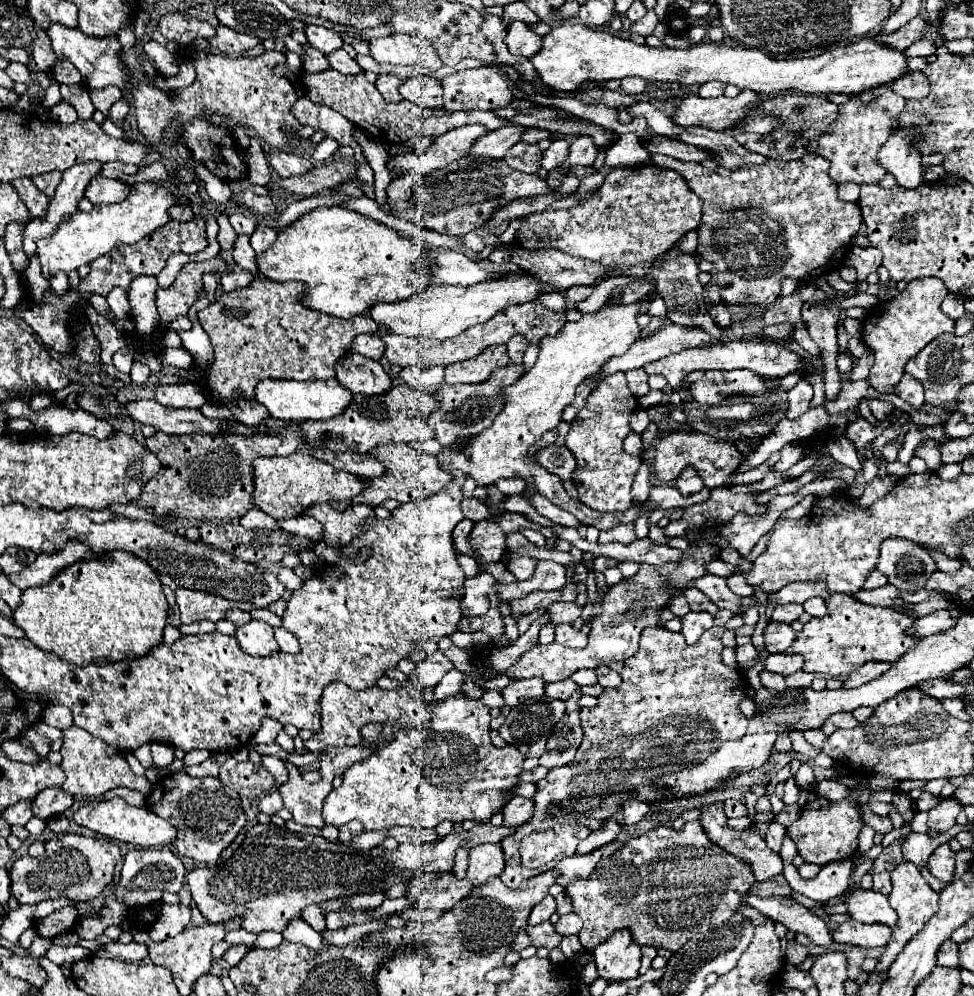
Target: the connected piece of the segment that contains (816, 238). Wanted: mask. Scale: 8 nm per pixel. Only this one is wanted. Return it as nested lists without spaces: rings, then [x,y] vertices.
[[[807,153],[803,159],[787,163],[779,159],[767,159],[765,165],[739,167],[733,171],[723,167],[709,171],[701,163],[685,163],[665,155],[651,155],[651,161],[659,167],[677,171],[687,181],[689,189],[703,199],[697,251],[703,259],[713,263],[711,283],[721,287],[723,301],[731,305],[747,303],[767,307],[779,297],[781,281],[785,277],[797,281],[813,281],[837,269],[833,265],[841,263],[847,247],[851,247],[853,237],[861,229],[859,205],[839,199],[837,183],[829,177],[831,163],[815,153]]]

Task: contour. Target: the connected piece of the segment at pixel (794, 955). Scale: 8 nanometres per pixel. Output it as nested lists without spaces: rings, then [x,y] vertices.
[[[789,941],[787,951],[785,951],[787,963],[791,963],[791,965],[795,965],[799,969],[801,963],[807,959],[807,955],[809,955],[809,951],[807,951],[805,945],[797,945],[797,941]]]

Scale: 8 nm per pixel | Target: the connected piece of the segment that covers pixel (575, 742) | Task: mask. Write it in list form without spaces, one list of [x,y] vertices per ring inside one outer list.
[[[577,691],[567,701],[567,711],[561,721],[553,727],[553,733],[547,741],[547,751],[539,757],[539,765],[553,769],[569,765],[575,759],[575,751],[583,739],[579,718],[581,707],[578,705],[580,697],[581,693]]]

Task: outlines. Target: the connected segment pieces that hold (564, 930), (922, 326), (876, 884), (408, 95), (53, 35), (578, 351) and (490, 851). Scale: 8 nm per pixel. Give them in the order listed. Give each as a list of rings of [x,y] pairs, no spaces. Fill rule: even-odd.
[[[567,913],[567,915],[561,915],[561,919],[559,919],[559,923],[555,925],[555,931],[559,933],[559,935],[563,935],[563,937],[567,937],[567,935],[577,935],[579,931],[581,931],[581,919],[579,919],[579,915],[577,913]]]
[[[923,277],[911,281],[907,289],[899,293],[895,299],[881,301],[869,311],[861,335],[863,335],[863,343],[875,355],[875,365],[871,367],[869,373],[869,385],[873,389],[877,389],[879,393],[893,393],[895,385],[905,373],[907,361],[915,357],[935,337],[943,333],[953,333],[955,321],[941,311],[941,301],[945,299],[947,293],[949,291],[945,283],[941,283],[935,277]]]
[[[889,871],[875,873],[875,875],[873,875],[873,891],[885,893],[885,895],[891,893],[891,879],[889,879]]]
[[[413,77],[401,85],[401,97],[421,107],[443,107],[443,87],[435,77]]]
[[[53,23],[49,27],[47,35],[51,39],[51,45],[53,45],[53,51],[57,53],[57,57],[71,61],[79,69],[79,73],[81,73],[85,85],[89,85],[89,89],[101,89],[101,87],[107,87],[107,85],[115,85],[119,89],[127,87],[129,69],[121,61],[121,45],[119,45],[117,37],[95,39],[95,37],[87,37],[79,29],[61,27],[59,23]]]
[[[615,289],[611,293],[609,303],[599,311],[591,315],[583,315],[579,321],[571,323],[567,321],[559,335],[555,337],[543,337],[541,339],[541,351],[535,361],[535,365],[511,387],[505,389],[507,403],[493,421],[493,425],[481,435],[473,437],[473,443],[467,445],[465,449],[455,449],[445,447],[437,459],[439,465],[445,471],[463,471],[471,475],[479,485],[489,485],[497,479],[513,479],[519,477],[527,483],[533,483],[535,489],[547,497],[551,503],[557,507],[573,513],[583,525],[597,527],[599,531],[607,531],[611,527],[617,527],[619,523],[627,523],[629,519],[639,517],[639,505],[633,505],[625,513],[597,513],[589,509],[585,503],[571,499],[567,491],[561,485],[561,479],[557,475],[551,475],[545,471],[539,463],[533,463],[527,457],[527,451],[531,445],[541,439],[547,431],[555,429],[561,423],[563,409],[573,403],[575,399],[575,387],[589,377],[591,373],[599,371],[603,363],[615,355],[623,355],[631,343],[639,337],[639,325],[637,325],[637,315],[647,313],[647,307],[639,307],[643,299],[631,303],[631,305],[621,305],[621,289]]]
[[[483,843],[477,845],[469,851],[469,869],[467,869],[467,879],[479,887],[483,885],[489,877],[497,877],[505,867],[503,851],[501,845],[497,843]]]

